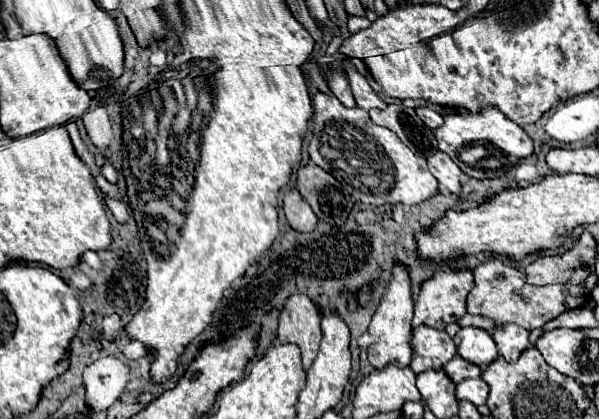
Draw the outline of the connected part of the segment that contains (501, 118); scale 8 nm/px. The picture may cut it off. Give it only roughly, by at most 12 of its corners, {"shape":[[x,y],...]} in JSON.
{"shape":[[497,106],[447,114],[439,150],[473,178],[533,154]]}

